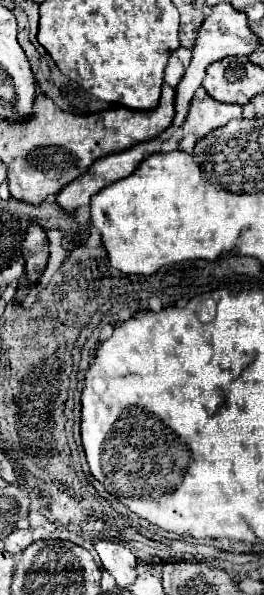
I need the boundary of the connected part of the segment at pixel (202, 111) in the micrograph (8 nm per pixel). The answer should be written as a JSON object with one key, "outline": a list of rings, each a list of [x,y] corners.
{"outline":[[[206,97],[204,101],[192,101],[188,117],[182,125],[184,137],[180,141],[182,151],[190,153],[198,139],[202,139],[206,133],[224,127],[230,119],[242,119],[242,105],[230,105],[214,101],[212,97]]]}

